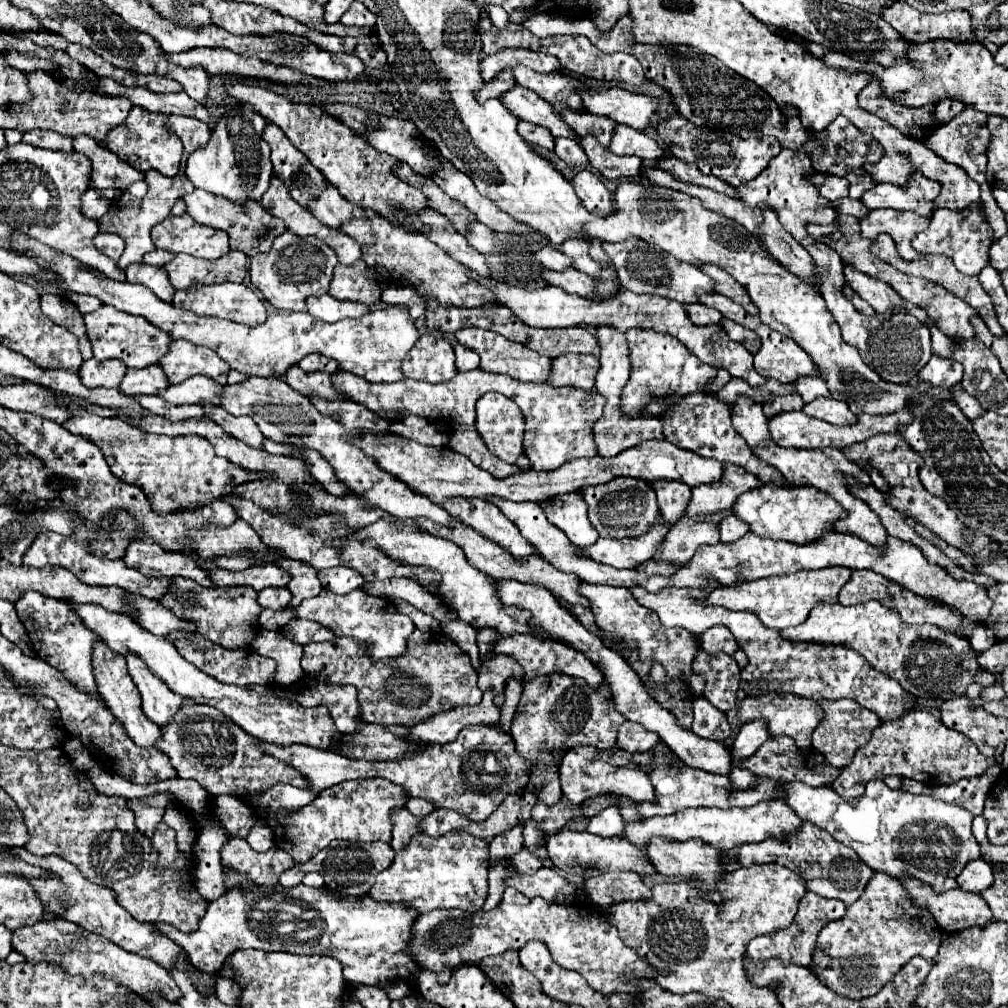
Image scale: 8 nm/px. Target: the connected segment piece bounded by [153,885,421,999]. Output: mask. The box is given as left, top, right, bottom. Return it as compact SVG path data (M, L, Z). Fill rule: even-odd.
M281 885L275 887L257 887L257 891L227 891L219 899L211 901L205 917L199 921L199 929L191 933L183 933L169 923L153 923L155 931L175 941L189 957L193 967L201 973L219 973L229 951L237 949L263 949L263 951L289 951L297 955L327 955L335 957L343 965L345 981L363 983L383 987L391 999L403 999L409 995L411 987L417 985L417 973L421 967L405 955L407 941L411 939L411 925L417 915L409 915L409 911L401 911L401 907L381 907L381 903L373 903L369 895L349 897L341 895L329 887L307 887L297 885L285 889Z

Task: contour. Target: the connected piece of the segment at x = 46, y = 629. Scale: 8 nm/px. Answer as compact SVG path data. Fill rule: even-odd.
M29 591L27 595L23 595L15 603L15 609L21 623L27 629L35 655L43 659L45 663L53 665L55 669L59 669L79 691L99 699L101 695L97 691L93 665L91 665L91 653L93 653L93 645L97 643L97 635L93 635L91 631L85 631L85 625L81 623L81 619L77 619L77 615L73 615L73 611L65 607L65 603L37 595L35 591Z

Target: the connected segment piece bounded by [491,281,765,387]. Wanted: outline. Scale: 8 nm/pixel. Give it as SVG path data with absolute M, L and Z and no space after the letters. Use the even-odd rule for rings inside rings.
M499 281L493 283L491 291L501 305L509 307L529 327L547 329L547 327L575 327L575 325L585 323L591 327L613 327L617 331L627 331L631 327L651 329L655 333L663 333L663 335L671 335L679 339L703 363L713 365L715 369L727 369L733 377L745 379L753 387L765 383L765 377L761 377L753 369L753 355L743 345L731 341L721 325L705 325L705 327L693 325L689 317L685 315L683 303L673 303L669 299L657 299L657 295L637 295L631 291L621 291L611 299L593 303L591 299L569 295L561 291L559 287L551 287L551 285L545 289L537 289L537 291L523 291L523 289L517 289L507 283L499 283Z

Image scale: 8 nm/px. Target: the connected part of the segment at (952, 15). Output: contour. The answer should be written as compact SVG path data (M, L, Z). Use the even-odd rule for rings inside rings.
M895 3L883 13L883 19L891 23L909 43L927 43L933 39L969 41L973 37L973 27L965 11L949 11L939 15L921 15L905 3Z

